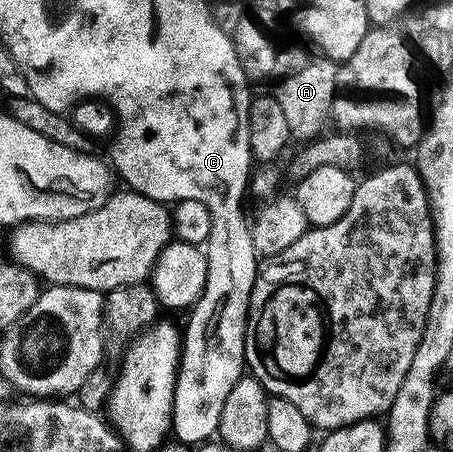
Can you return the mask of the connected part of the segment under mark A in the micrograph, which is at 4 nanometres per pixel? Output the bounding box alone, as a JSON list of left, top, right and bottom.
[273,47,337,141]

